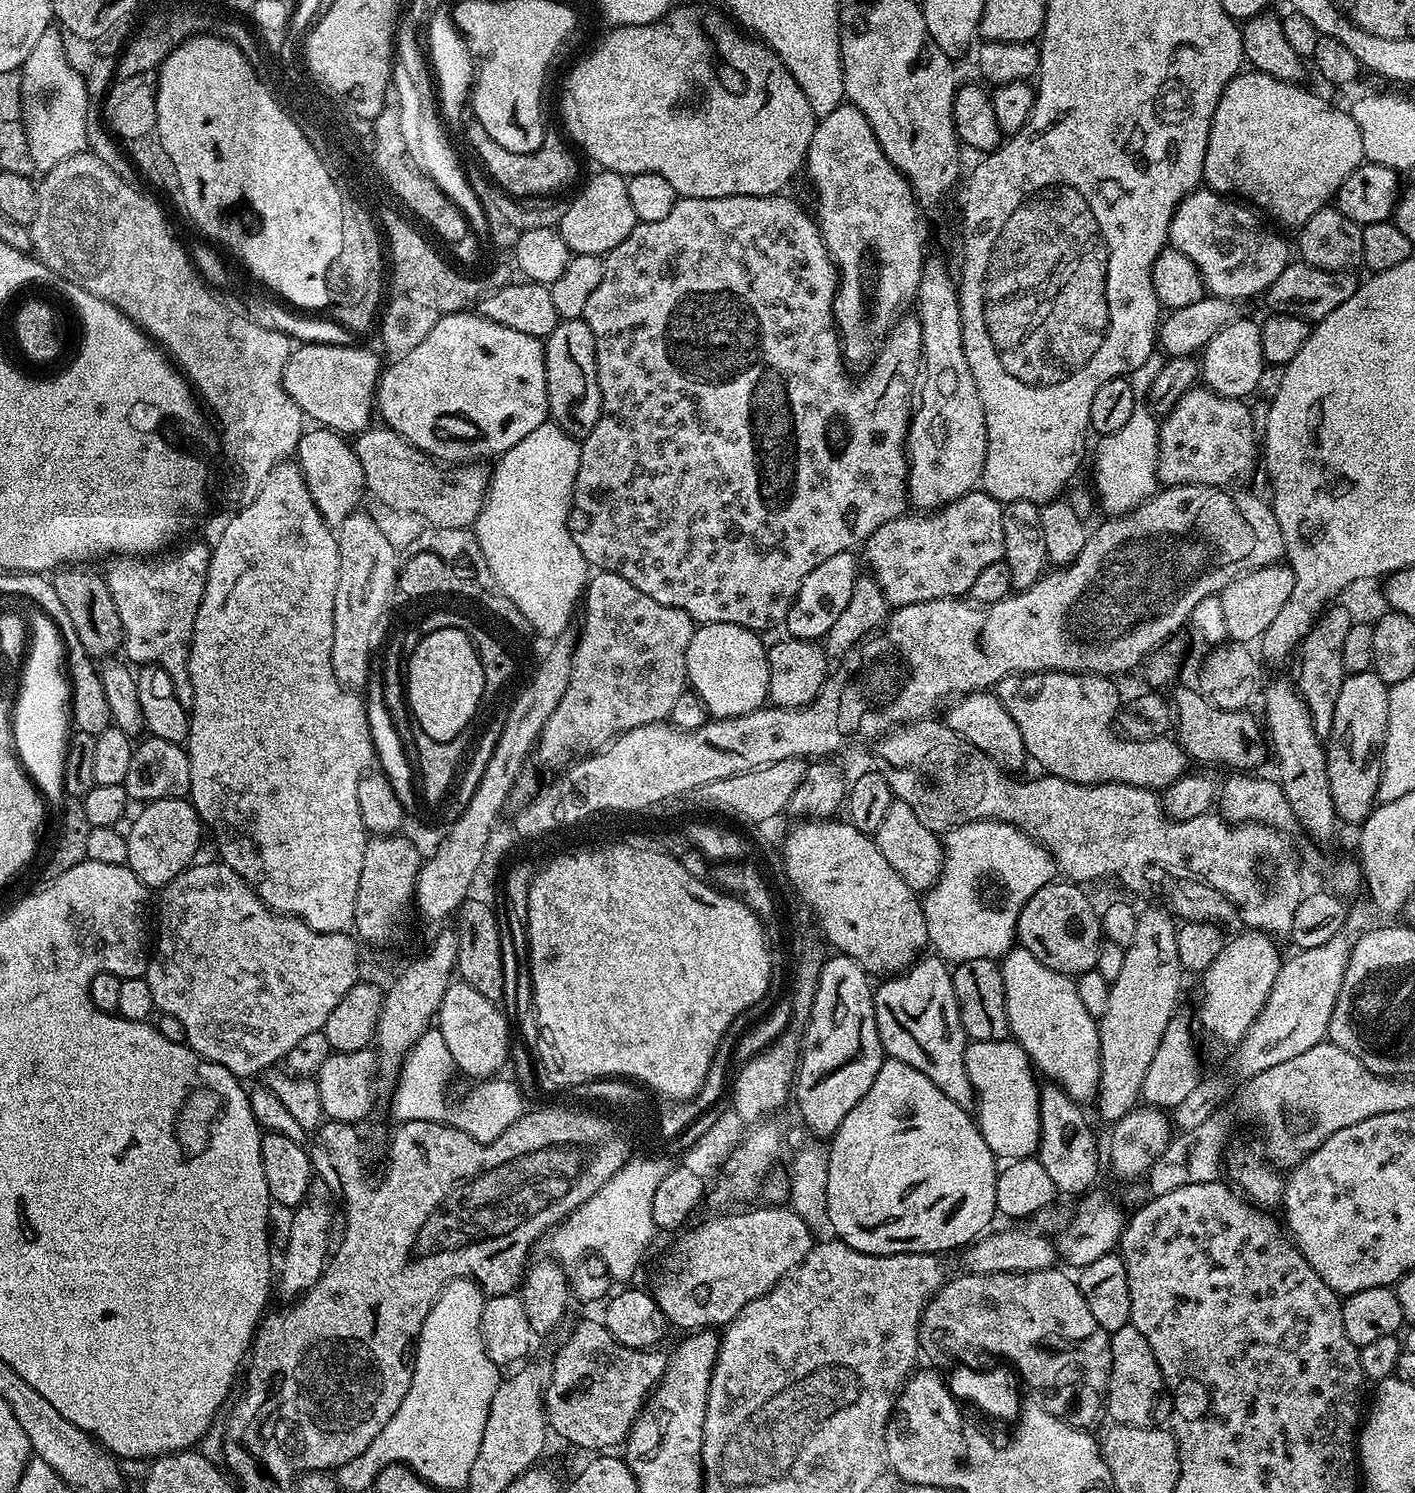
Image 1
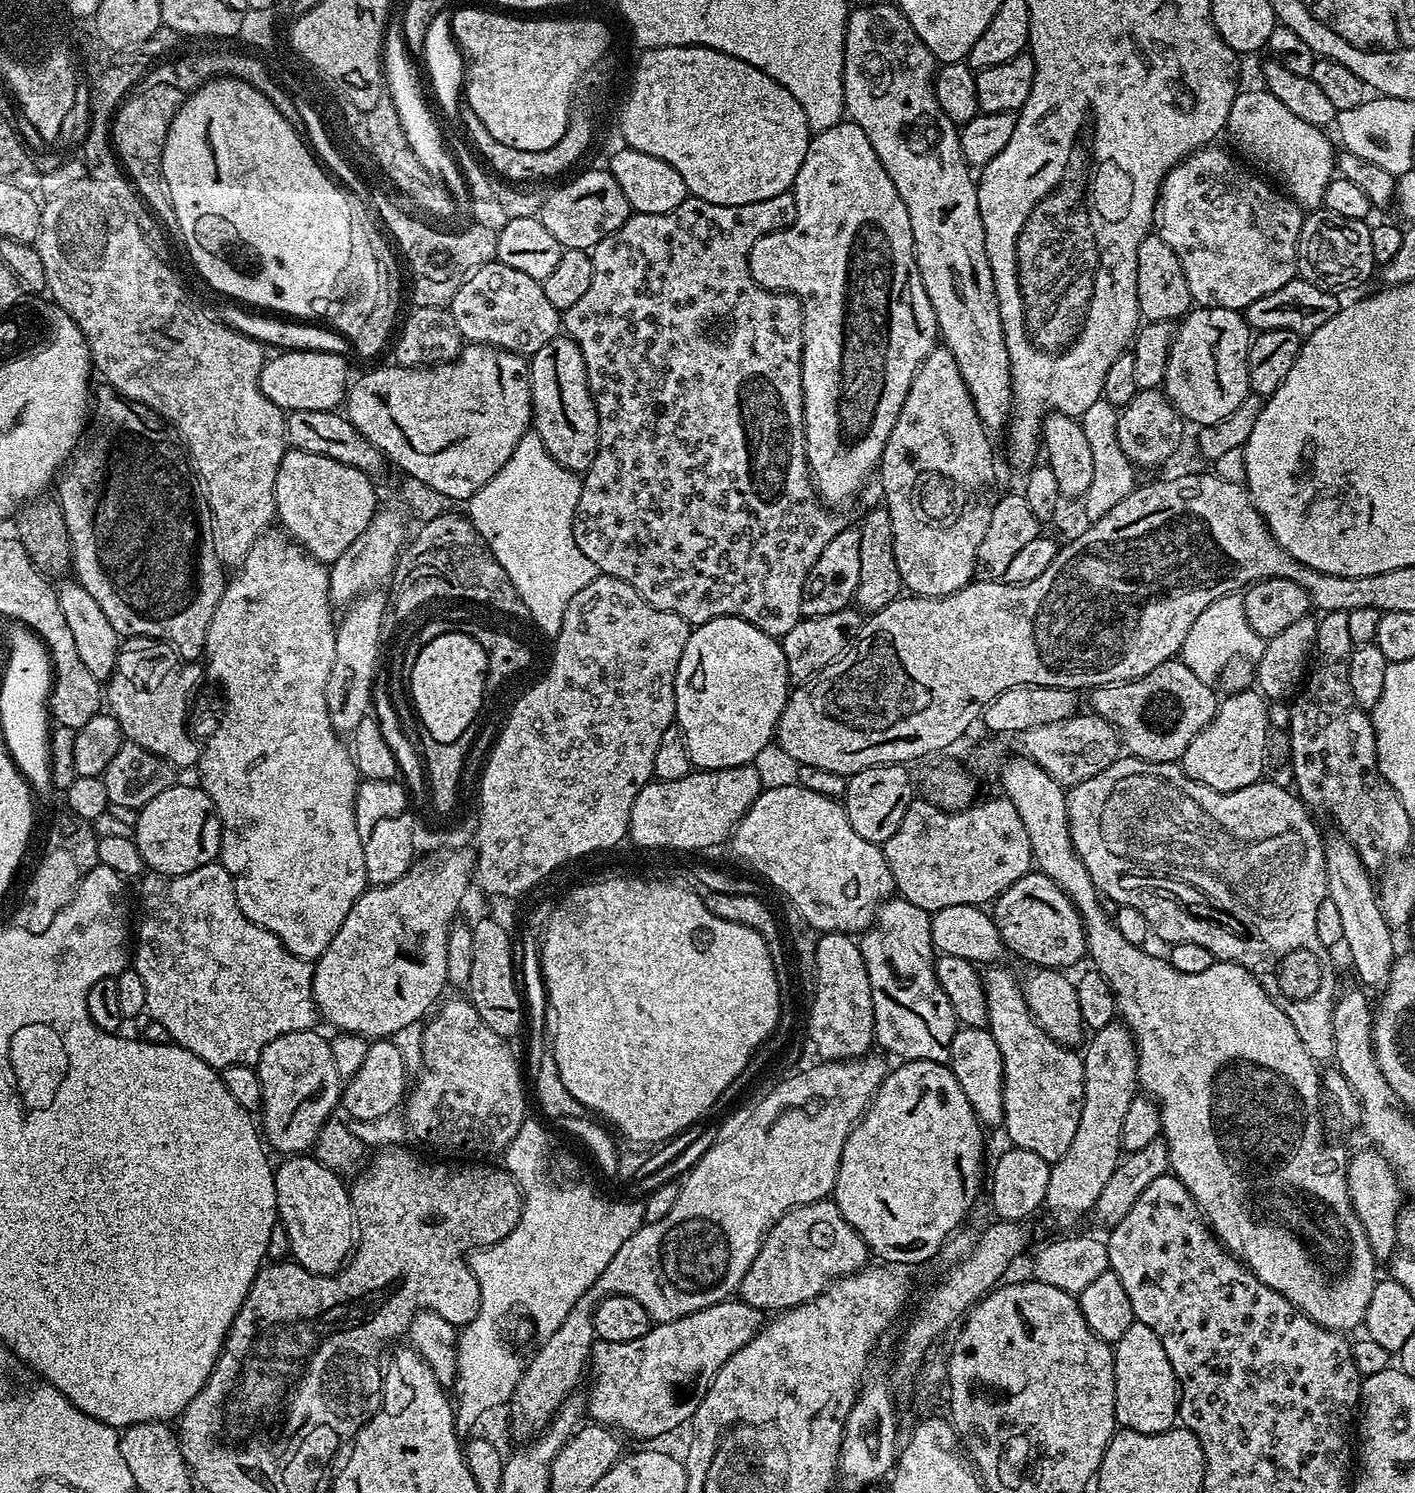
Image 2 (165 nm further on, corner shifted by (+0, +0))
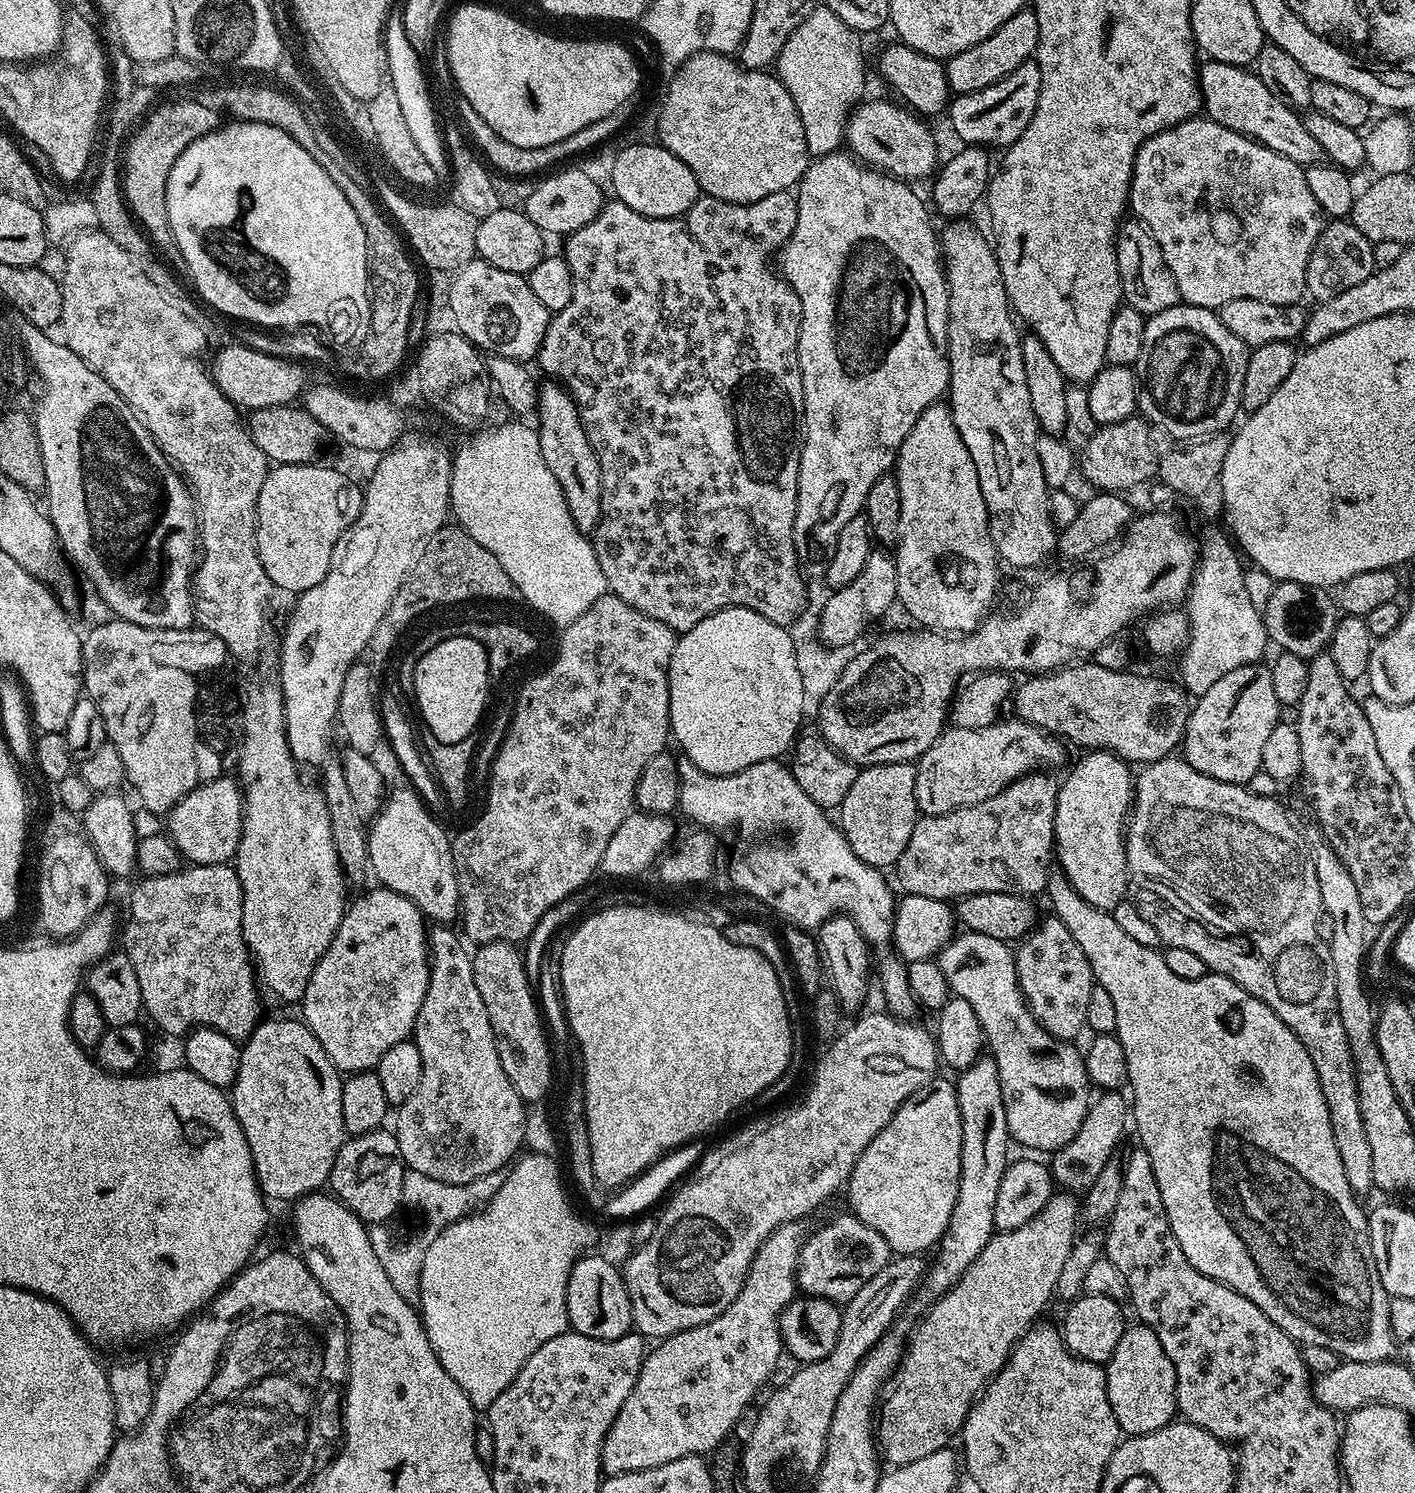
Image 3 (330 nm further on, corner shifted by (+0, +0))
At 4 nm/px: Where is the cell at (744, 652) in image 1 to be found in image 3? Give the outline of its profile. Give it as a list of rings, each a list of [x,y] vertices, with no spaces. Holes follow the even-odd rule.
[[[724,608],[721,612],[714,612],[712,615],[702,618],[698,626],[694,626],[688,632],[683,633],[677,639],[674,646],[674,654],[670,658],[668,667],[668,685],[670,686],[670,732],[680,743],[683,755],[694,766],[698,766],[700,772],[708,776],[729,776],[735,772],[746,770],[746,766],[754,766],[758,762],[766,762],[783,757],[783,752],[793,747],[798,733],[801,731],[800,719],[806,716],[803,708],[803,694],[801,675],[798,672],[798,663],[795,657],[795,644],[792,641],[792,633],[783,624],[770,622],[770,618],[762,618],[754,610],[745,608]]]

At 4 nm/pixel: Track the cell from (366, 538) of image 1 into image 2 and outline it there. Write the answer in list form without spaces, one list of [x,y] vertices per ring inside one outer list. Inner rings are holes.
[[[373,590],[371,592],[365,592],[363,596],[359,596],[357,600],[352,601],[347,605],[344,617],[339,617],[336,625],[336,641],[334,642],[334,666],[330,670],[330,678],[326,678],[326,710],[330,714],[330,722],[334,726],[334,730],[341,734],[350,734],[354,730],[354,726],[358,726],[358,722],[362,722],[364,716],[369,715],[370,709],[373,707],[372,702],[372,684],[373,680],[378,675],[378,669],[376,669],[376,659],[380,656],[380,635],[384,632],[384,611],[387,613],[390,608],[390,600],[387,595],[383,596],[383,591]]]

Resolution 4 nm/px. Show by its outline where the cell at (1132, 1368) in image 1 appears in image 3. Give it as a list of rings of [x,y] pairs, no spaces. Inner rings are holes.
[[[1133,1324],[1133,1328],[1132,1325],[1125,1327],[1122,1338],[1118,1338],[1118,1346],[1114,1346],[1114,1354],[1108,1359],[1106,1371],[1110,1406],[1121,1433],[1141,1436],[1173,1423],[1178,1412],[1176,1375],[1174,1362],[1170,1362],[1166,1350],[1162,1350],[1158,1334],[1154,1334],[1154,1330],[1150,1330],[1145,1324]]]

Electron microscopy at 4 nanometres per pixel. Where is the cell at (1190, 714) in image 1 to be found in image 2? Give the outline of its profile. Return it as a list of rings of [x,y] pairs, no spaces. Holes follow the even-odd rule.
[[[1173,658],[1162,662],[1162,666],[1154,666],[1150,674],[1140,676],[1136,680],[1126,680],[1122,684],[1104,684],[1101,688],[1091,689],[1091,711],[1116,727],[1121,745],[1131,755],[1146,762],[1174,764],[1179,761],[1186,746],[1190,746],[1195,736],[1214,718],[1218,696],[1212,691],[1214,691],[1213,685],[1196,678],[1190,667],[1186,666],[1180,658]]]

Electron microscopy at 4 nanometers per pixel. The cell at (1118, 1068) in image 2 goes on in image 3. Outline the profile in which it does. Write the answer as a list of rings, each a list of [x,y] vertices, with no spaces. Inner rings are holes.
[[[1064,1190],[1057,1191],[1044,1209],[1026,1222],[1026,1226],[993,1234],[990,1242],[982,1246],[982,1254],[970,1262],[955,1286],[939,1296],[935,1304],[923,1313],[924,1321],[911,1333],[902,1366],[894,1373],[892,1393],[890,1388],[888,1401],[885,1404],[883,1401],[878,1408],[874,1439],[879,1455],[885,1461],[888,1459],[889,1465],[918,1462],[918,1458],[926,1458],[926,1454],[934,1454],[934,1450],[953,1443],[951,1440],[964,1427],[964,1419],[976,1397],[988,1387],[989,1380],[1004,1369],[1012,1347],[1041,1319],[1040,1311],[1047,1306],[1048,1299],[1053,1299],[1058,1274],[1062,1274],[1066,1258],[1070,1258],[1072,1245],[1078,1239],[1076,1220],[1078,1224],[1081,1216],[1082,1208],[1077,1197]]]

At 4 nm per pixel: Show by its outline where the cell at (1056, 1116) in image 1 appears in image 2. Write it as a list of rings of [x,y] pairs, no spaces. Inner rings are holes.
[[[988,966],[983,969],[984,993],[986,994],[986,1010],[988,1011],[988,1033],[998,1042],[998,1054],[1002,1054],[1002,1070],[1004,1071],[1004,1119],[1002,1128],[1008,1131],[1011,1143],[1022,1150],[1030,1150],[1030,1154],[1038,1154],[1038,1158],[1054,1161],[1066,1154],[1070,1142],[1074,1142],[1074,1130],[1078,1130],[1078,1118],[1082,1118],[1082,1102],[1084,1101],[1084,1061],[1079,1051],[1069,1045],[1059,1044],[1050,1038],[1033,1016],[1028,1012],[1024,1001],[1021,981],[1008,968]]]

